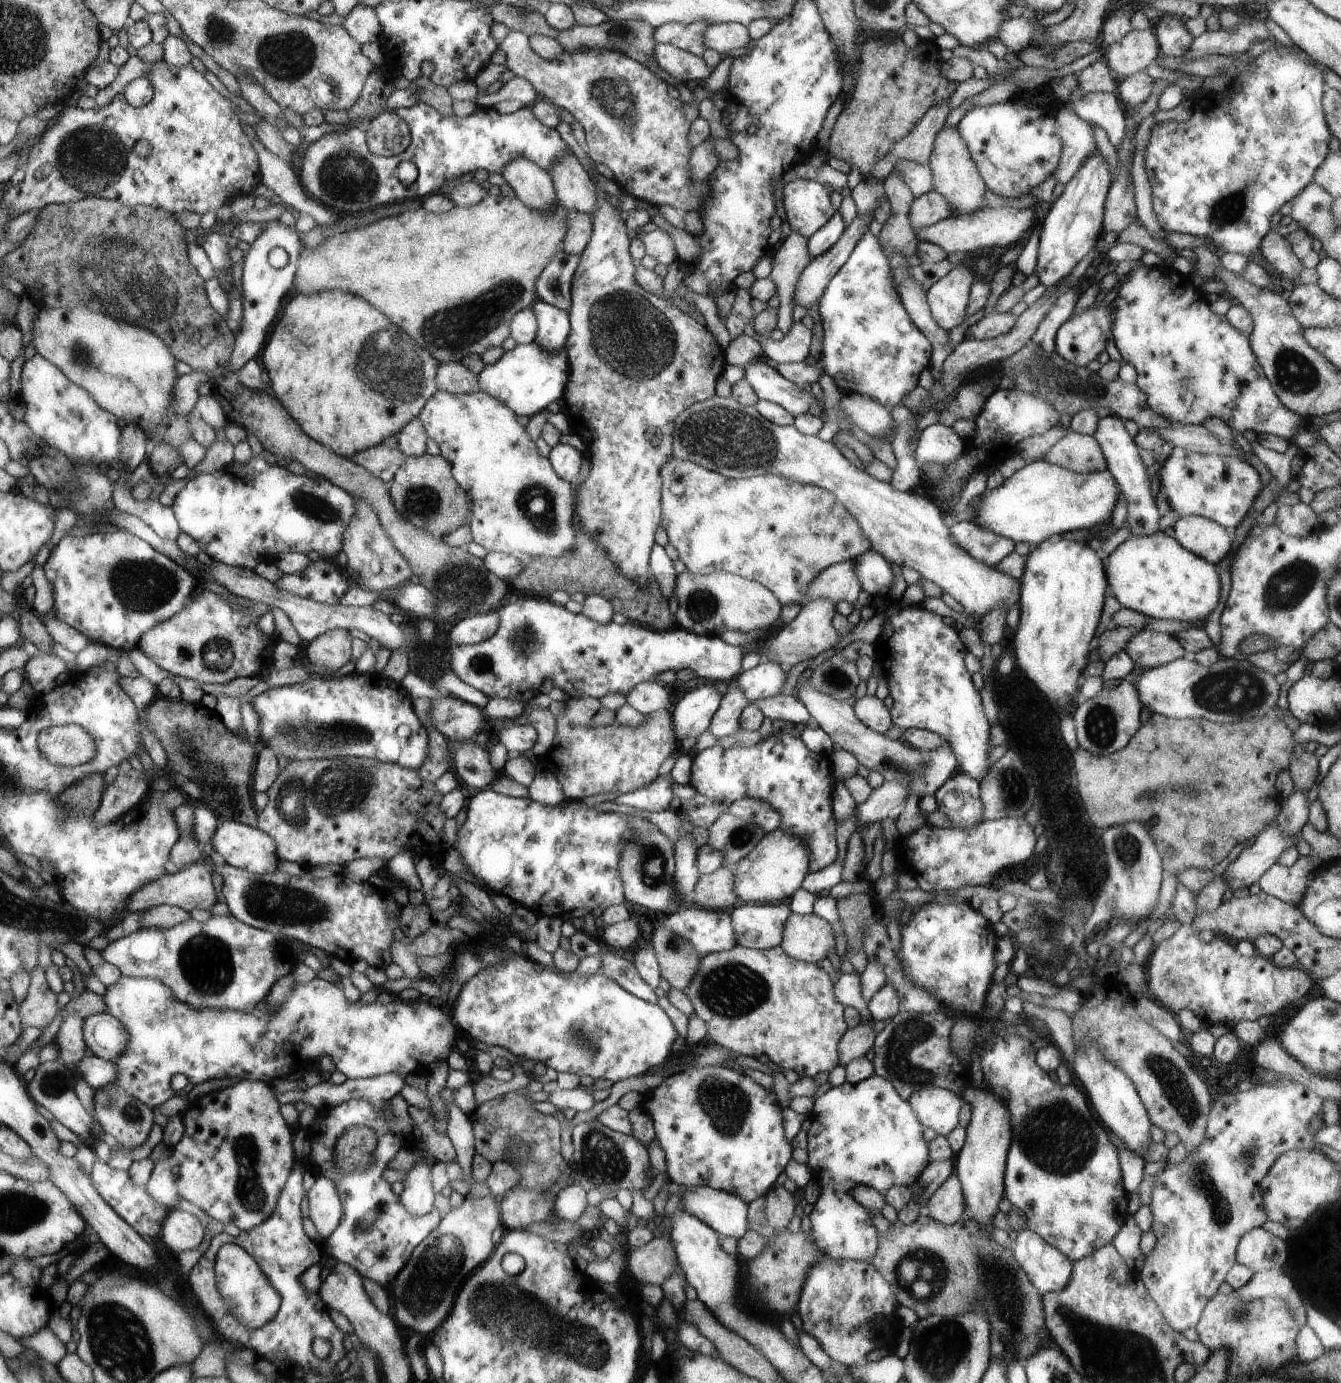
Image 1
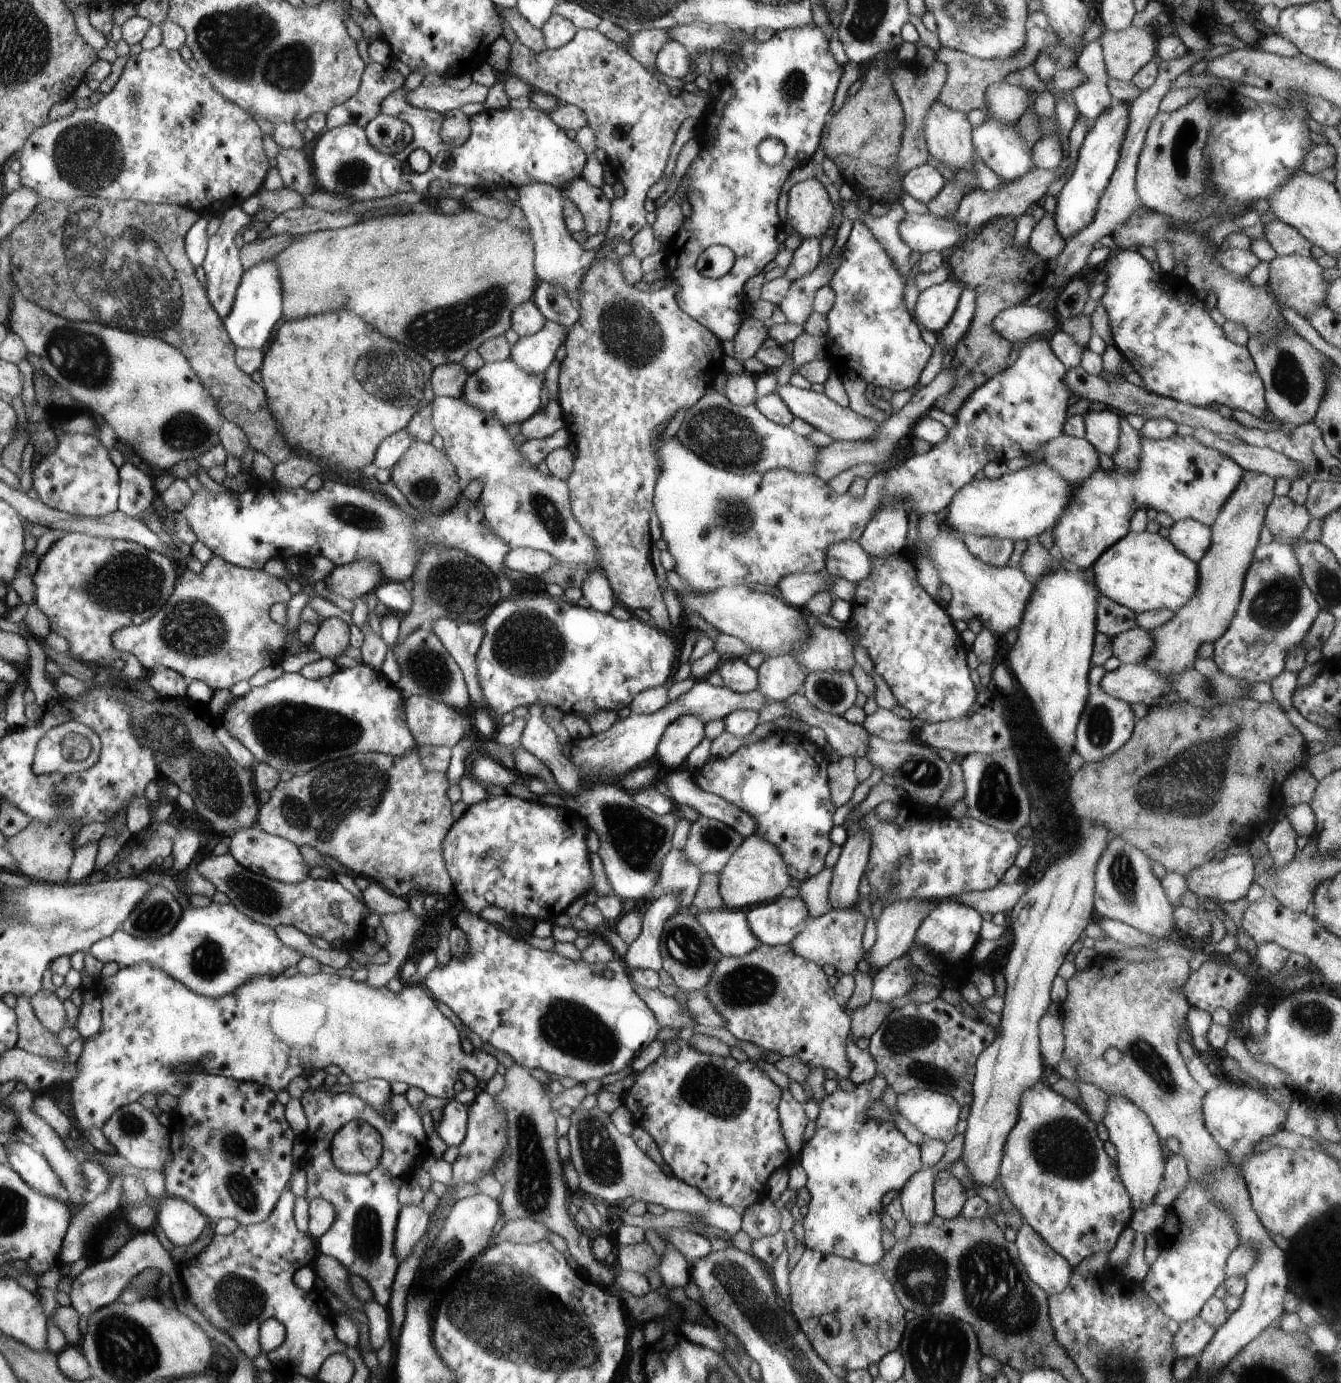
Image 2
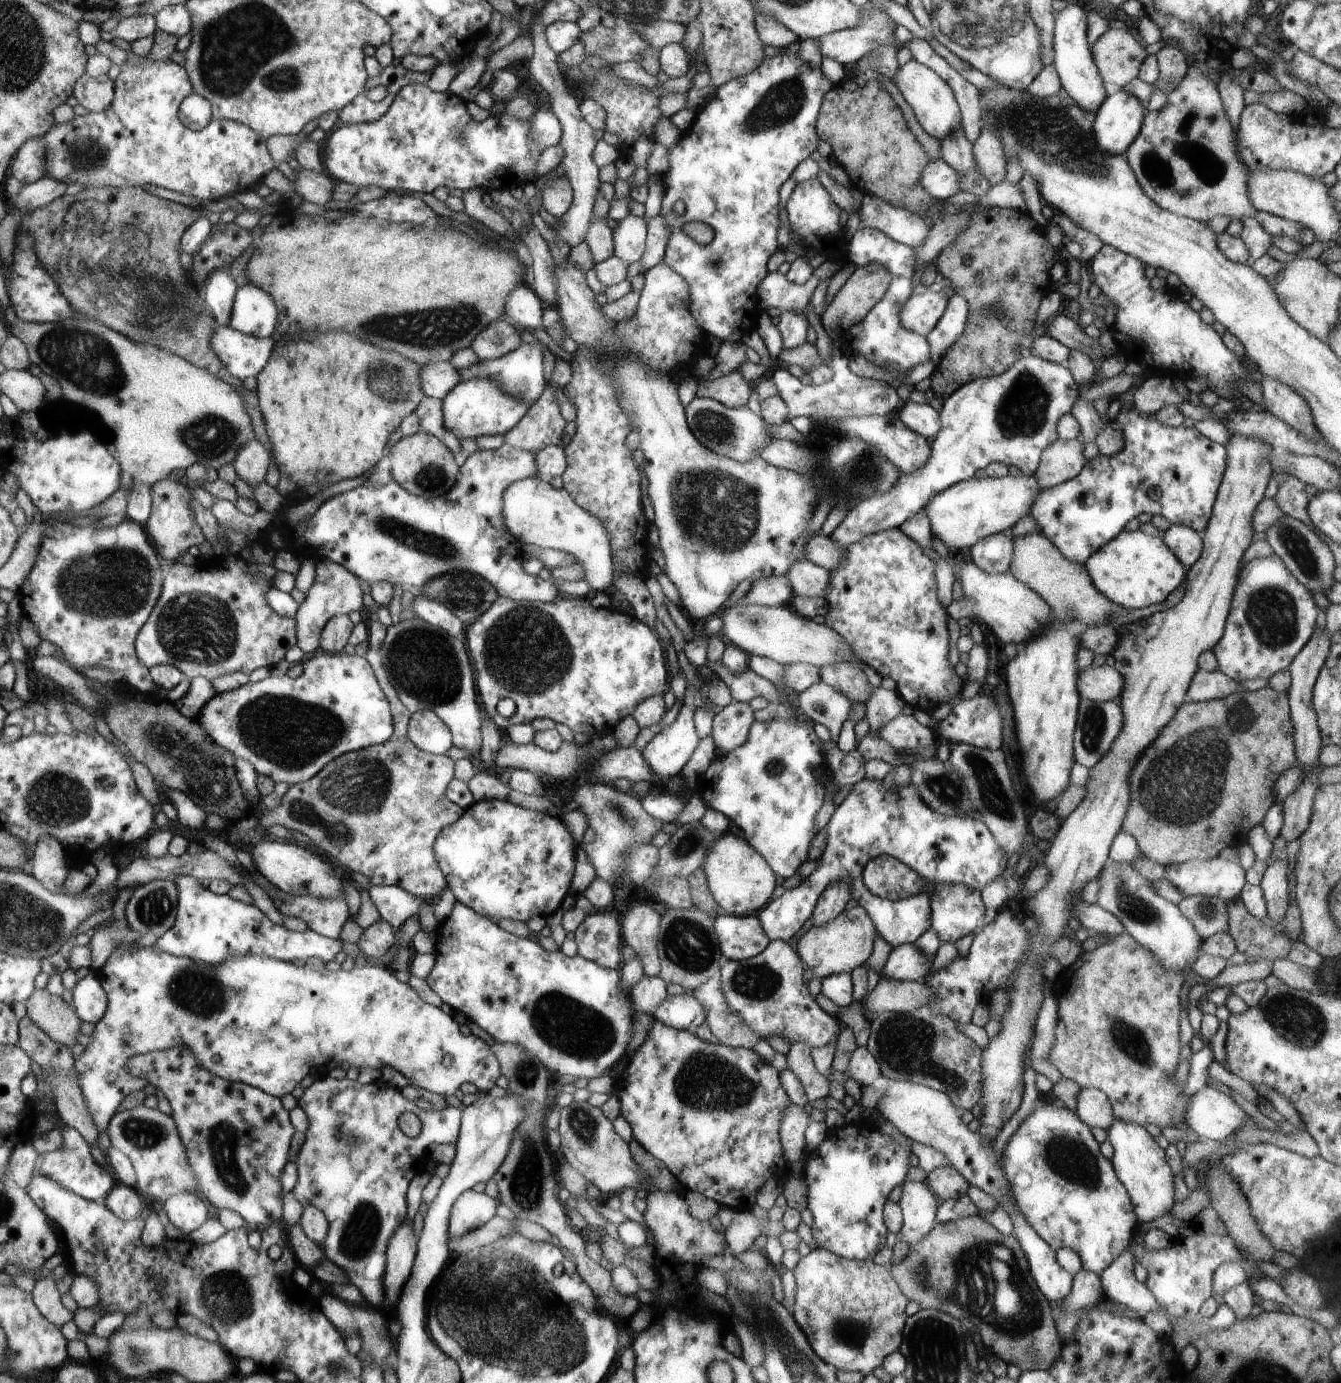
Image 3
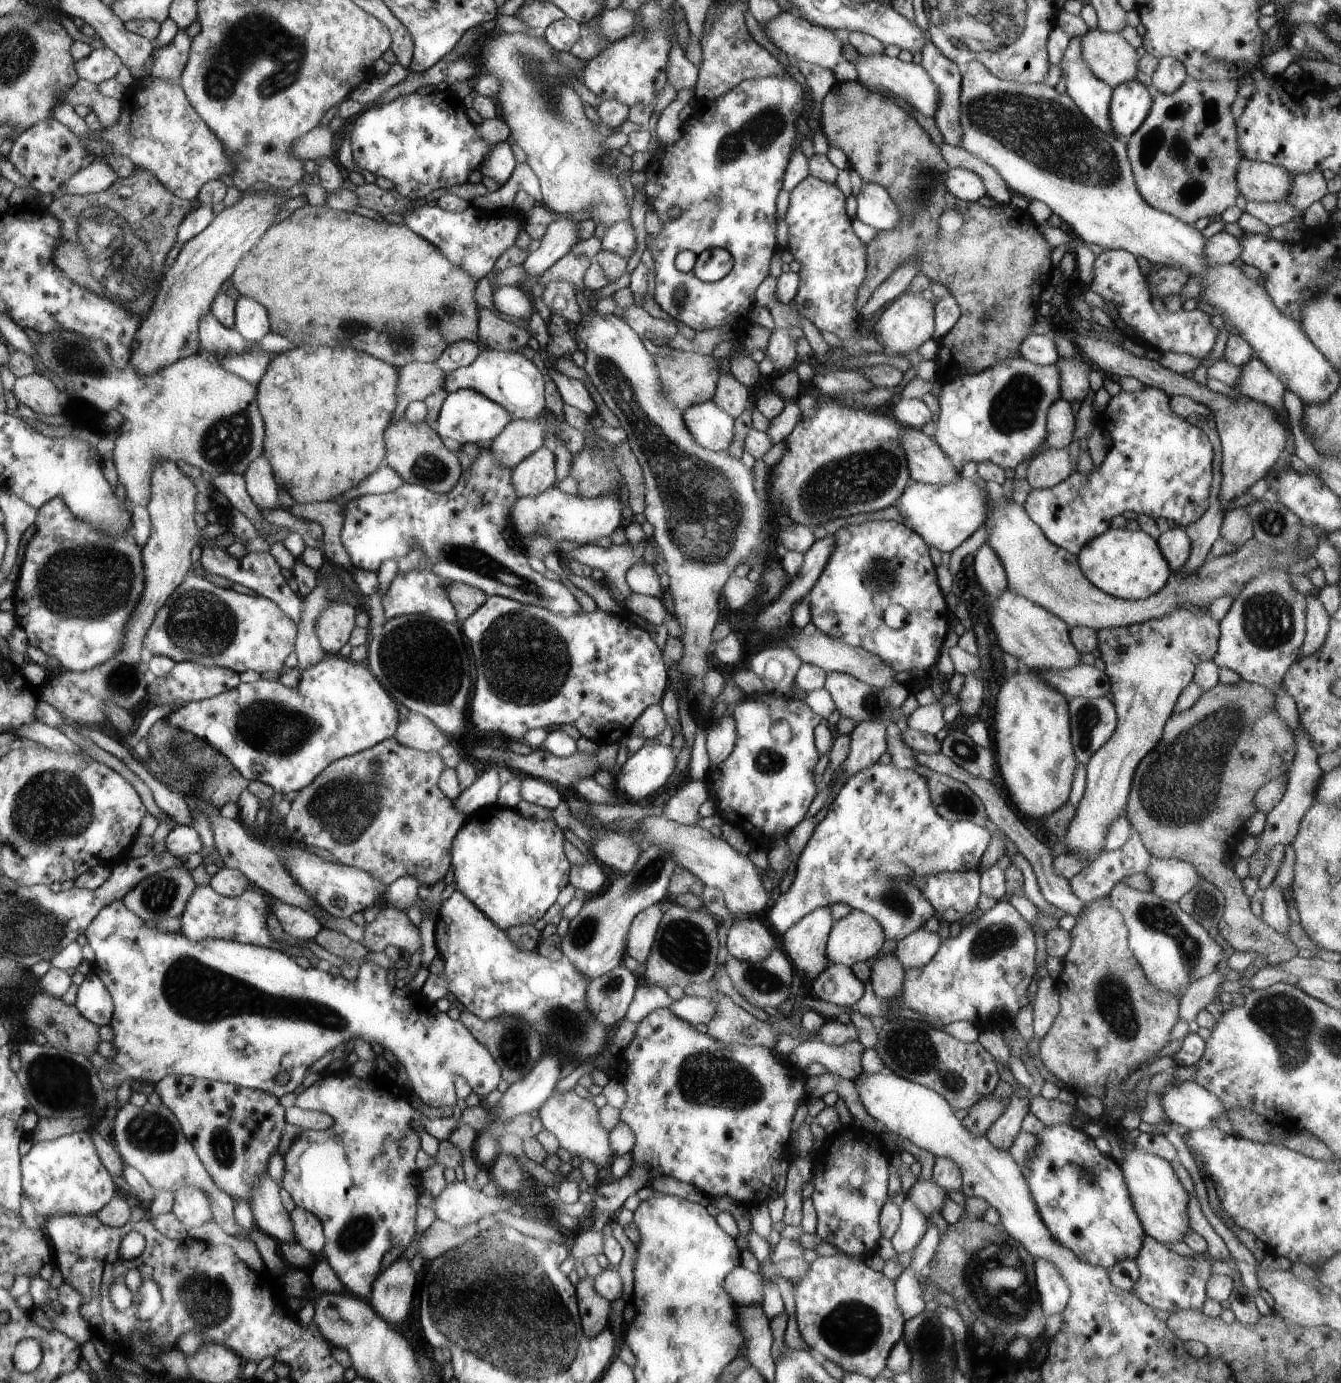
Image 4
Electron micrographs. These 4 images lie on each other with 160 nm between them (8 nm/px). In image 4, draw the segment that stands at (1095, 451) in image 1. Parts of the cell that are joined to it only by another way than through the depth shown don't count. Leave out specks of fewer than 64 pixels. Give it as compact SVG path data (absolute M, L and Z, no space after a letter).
M1046 447L1044 452L1030 461L1027 472L1026 480L1032 489L1050 489L1057 486L1074 472L1070 449Z

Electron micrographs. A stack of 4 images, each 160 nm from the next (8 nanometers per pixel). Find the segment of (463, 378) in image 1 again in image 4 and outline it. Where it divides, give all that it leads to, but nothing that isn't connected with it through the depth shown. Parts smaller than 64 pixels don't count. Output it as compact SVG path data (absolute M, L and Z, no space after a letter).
M412 362L398 367L398 376L398 402L392 424L402 420L404 410L410 402L424 401L432 392L444 388L446 372L440 370L436 363Z

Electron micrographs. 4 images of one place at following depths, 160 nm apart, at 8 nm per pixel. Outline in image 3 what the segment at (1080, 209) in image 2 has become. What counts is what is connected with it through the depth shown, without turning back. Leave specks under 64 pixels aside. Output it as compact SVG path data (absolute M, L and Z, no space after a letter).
M1126 90L1111 93L1092 122L1092 136L1096 146L1108 154L1125 156L1128 146L1138 137L1147 110L1136 96Z

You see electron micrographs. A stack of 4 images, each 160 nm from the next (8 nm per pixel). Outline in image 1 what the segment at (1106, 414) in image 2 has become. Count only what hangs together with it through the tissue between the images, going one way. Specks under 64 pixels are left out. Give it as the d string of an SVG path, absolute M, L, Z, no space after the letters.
M1114 415L1100 418L1100 424L1094 432L1094 438L1098 440L1098 444L1102 448L1104 458L1106 458L1107 470L1110 470L1112 476L1120 486L1124 498L1126 498L1126 508L1128 515L1124 524L1124 529L1133 536L1150 536L1160 530L1160 520L1162 514L1158 510L1156 497L1154 497L1151 479L1147 475L1146 464L1138 452L1138 446L1134 440L1130 438L1130 434L1126 431L1125 422Z

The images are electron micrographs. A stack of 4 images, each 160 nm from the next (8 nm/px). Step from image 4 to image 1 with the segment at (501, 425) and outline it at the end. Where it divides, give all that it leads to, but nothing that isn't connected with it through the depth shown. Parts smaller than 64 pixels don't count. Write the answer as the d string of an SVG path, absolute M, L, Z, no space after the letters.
M534 342L517 345L492 365L486 365L477 375L478 388L481 392L498 398L518 416L532 418L537 413L547 409L552 402L559 402L566 394L566 386L570 380L569 355L562 348L560 352L546 352L542 346Z

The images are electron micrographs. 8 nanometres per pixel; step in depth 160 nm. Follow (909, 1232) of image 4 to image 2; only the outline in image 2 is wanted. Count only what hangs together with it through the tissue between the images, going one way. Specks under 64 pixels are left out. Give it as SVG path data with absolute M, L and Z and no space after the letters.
M922 1167L900 1192L904 1217L912 1224L927 1224L934 1218L934 1178L938 1171Z

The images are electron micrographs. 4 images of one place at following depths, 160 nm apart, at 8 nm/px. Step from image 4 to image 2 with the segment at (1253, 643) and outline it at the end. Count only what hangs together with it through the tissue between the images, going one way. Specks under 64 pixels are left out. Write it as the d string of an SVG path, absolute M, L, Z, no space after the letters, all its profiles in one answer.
M1276 540L1270 544L1258 544L1246 572L1234 618L1226 632L1212 643L1216 667L1236 680L1272 682L1285 670L1285 655L1304 644L1320 610L1320 604L1300 574L1294 548Z

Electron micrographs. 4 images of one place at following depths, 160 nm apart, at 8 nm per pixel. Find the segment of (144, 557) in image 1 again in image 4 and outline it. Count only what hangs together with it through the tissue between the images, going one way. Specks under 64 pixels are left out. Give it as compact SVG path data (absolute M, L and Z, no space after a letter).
M54 498L38 510L36 533L26 546L16 581L16 590L11 596L14 602L14 617L19 628L27 635L29 646L40 648L47 657L60 662L60 667L76 672L92 670L122 650L126 624L142 602L146 588L145 563L142 562L142 547L124 532L118 538L102 534L88 522L78 519L66 507L62 498Z

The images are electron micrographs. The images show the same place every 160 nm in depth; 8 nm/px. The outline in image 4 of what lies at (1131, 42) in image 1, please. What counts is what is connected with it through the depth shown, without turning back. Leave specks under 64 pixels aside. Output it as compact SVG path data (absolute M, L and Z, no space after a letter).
M1089 30L1081 37L1081 55L1090 72L1112 88L1136 79L1139 57L1120 34Z

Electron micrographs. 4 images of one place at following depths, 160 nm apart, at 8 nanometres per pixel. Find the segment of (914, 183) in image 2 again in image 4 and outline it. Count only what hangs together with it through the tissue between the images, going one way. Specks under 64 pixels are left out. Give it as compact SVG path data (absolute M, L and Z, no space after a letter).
M948 168L944 176L946 190L960 201L977 202L987 196L984 182L974 172L962 168Z

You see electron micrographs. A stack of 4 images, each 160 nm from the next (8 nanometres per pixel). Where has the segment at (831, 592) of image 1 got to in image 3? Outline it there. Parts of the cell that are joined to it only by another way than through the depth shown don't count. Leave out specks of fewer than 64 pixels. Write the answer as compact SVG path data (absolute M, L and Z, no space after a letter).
M785 575L768 576L752 583L750 592L743 598L743 604L760 604L761 606L784 606L792 602L794 590Z

